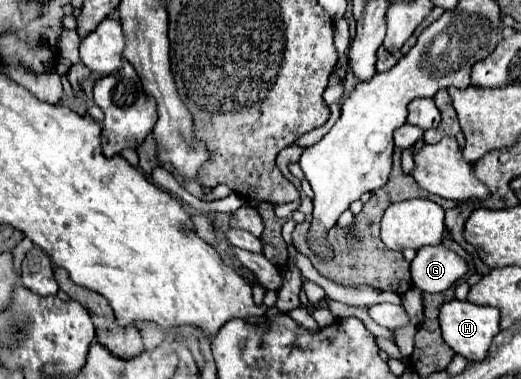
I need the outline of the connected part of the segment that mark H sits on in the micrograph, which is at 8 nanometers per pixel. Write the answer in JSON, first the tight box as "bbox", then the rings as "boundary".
{"bbox":[439,301,499,361],"boundary":[[[447,301],[439,307],[439,323],[445,343],[467,361],[483,361],[493,337],[499,333],[499,309],[479,307],[469,301]]]}

